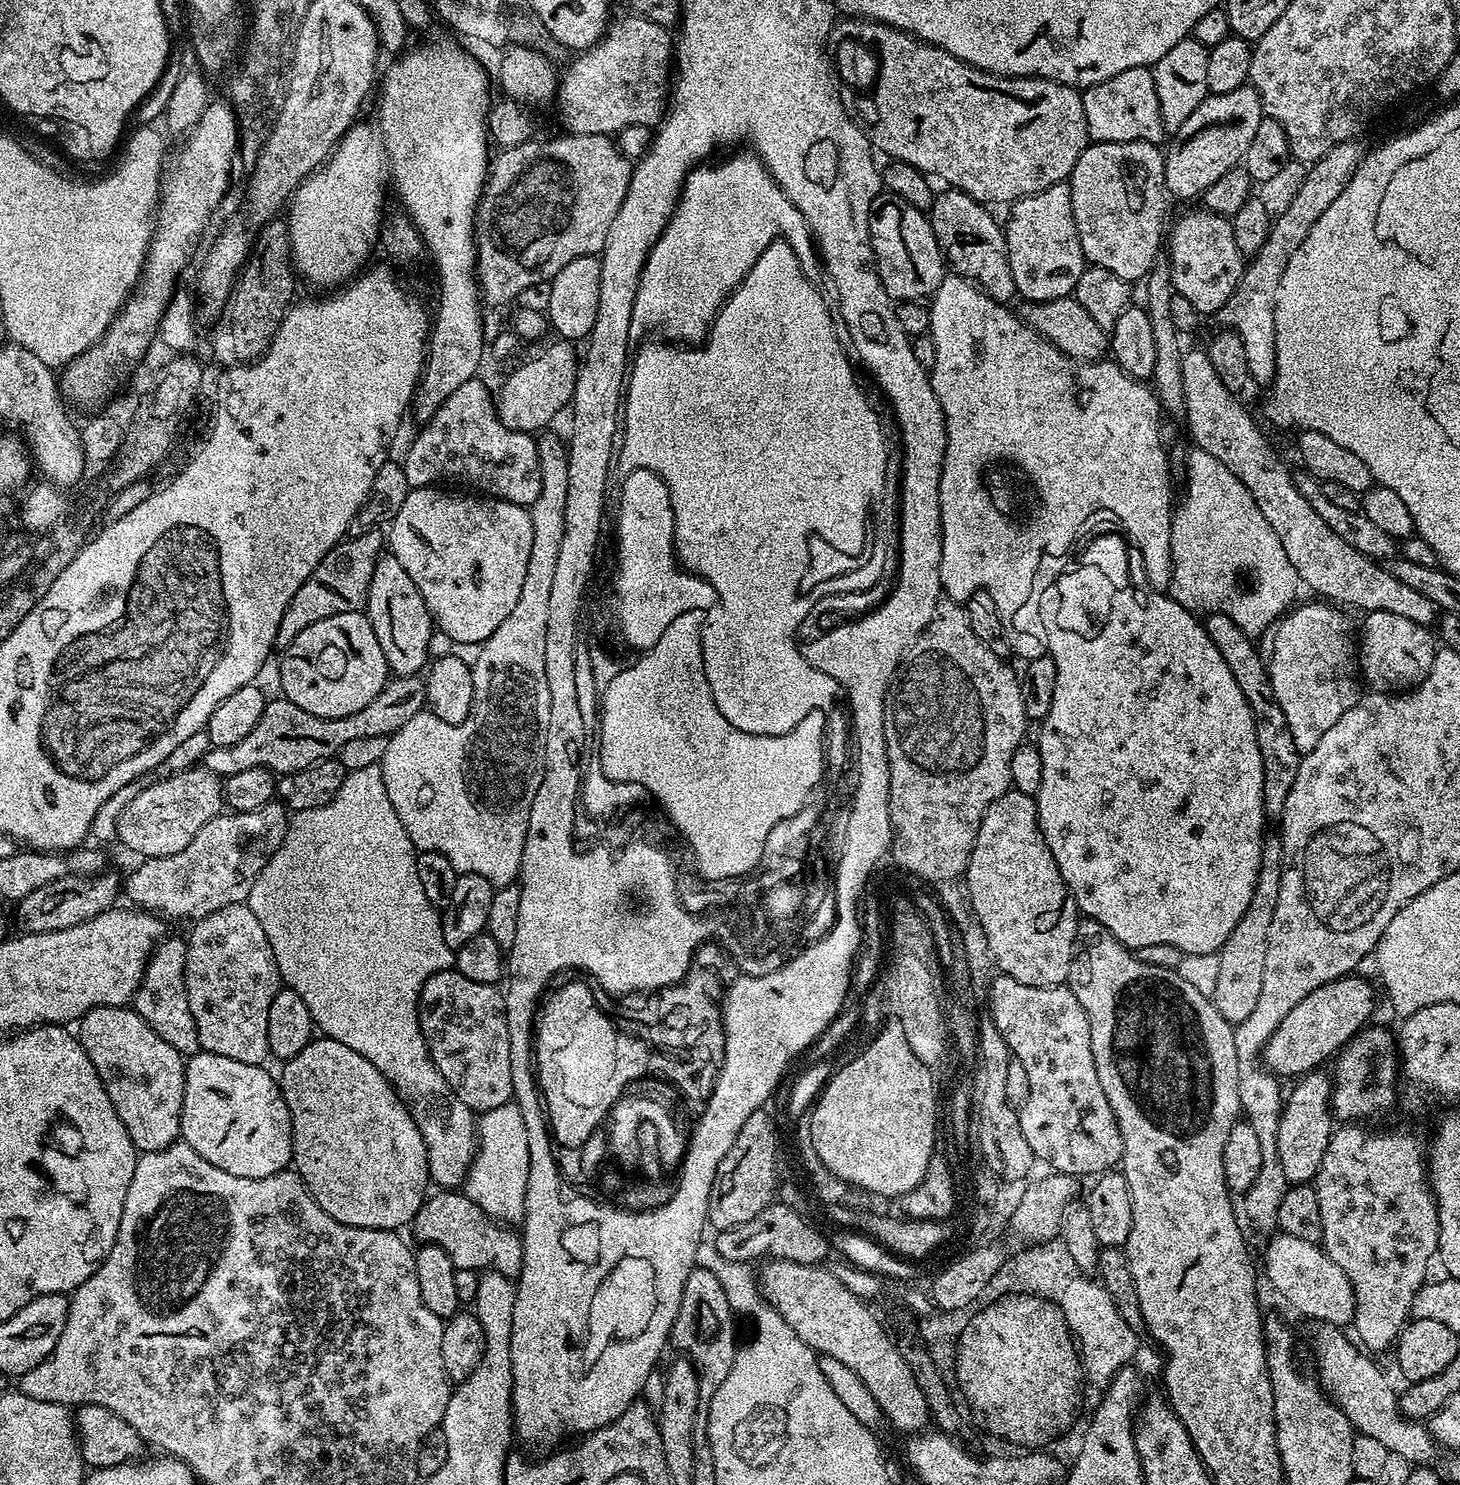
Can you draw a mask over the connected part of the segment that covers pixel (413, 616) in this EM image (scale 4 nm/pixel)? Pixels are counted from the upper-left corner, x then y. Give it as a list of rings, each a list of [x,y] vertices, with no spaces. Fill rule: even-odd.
[[[390,552],[383,553],[375,564],[365,609],[389,671],[395,677],[419,675],[430,658],[429,642],[434,631],[432,616],[410,574]]]

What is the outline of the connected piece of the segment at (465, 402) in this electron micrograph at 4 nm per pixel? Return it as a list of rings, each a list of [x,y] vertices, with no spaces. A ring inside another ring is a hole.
[[[480,378],[466,381],[454,394],[444,397],[442,406],[430,418],[430,422],[419,429],[420,433],[412,440],[408,453],[402,457],[404,473],[409,489],[439,485],[439,480],[448,484],[465,484],[465,489],[494,500],[505,500],[511,504],[531,506],[540,497],[542,474],[540,459],[536,449],[537,441],[527,432],[510,430],[504,425],[498,413],[493,393],[488,393]]]

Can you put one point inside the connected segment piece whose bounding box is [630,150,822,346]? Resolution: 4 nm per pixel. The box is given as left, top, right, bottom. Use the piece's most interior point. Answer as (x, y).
(727, 213)

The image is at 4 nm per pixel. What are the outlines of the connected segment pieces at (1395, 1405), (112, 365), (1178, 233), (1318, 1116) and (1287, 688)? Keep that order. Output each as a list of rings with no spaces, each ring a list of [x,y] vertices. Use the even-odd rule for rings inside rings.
[[[1320,1322],[1315,1325],[1315,1328],[1316,1333],[1312,1336],[1312,1348],[1316,1351],[1316,1369],[1314,1369],[1314,1372],[1318,1377],[1318,1383],[1342,1410],[1342,1414],[1346,1414],[1346,1418],[1352,1423],[1353,1429],[1361,1436],[1369,1436],[1370,1438],[1377,1439],[1378,1442],[1382,1442],[1389,1454],[1396,1455],[1397,1452],[1402,1459],[1409,1460],[1409,1465],[1431,1465],[1436,1452],[1438,1453],[1436,1440],[1432,1433],[1428,1431],[1427,1423],[1419,1420],[1410,1420],[1400,1411],[1400,1396],[1398,1392],[1392,1389],[1391,1382],[1384,1377],[1383,1370],[1366,1353],[1359,1352],[1355,1348],[1357,1345],[1351,1339],[1348,1341],[1339,1327]]]
[[[213,99],[211,103],[209,103],[208,107],[205,108],[204,113],[202,114],[200,121],[192,127],[192,131],[187,133],[183,137],[182,143],[184,145],[181,146],[180,149],[177,150],[176,153],[169,155],[167,159],[165,159],[162,165],[162,175],[160,178],[160,203],[156,206],[156,214],[154,217],[154,223],[152,226],[152,240],[148,243],[148,253],[146,254],[146,258],[144,259],[144,268],[140,272],[140,281],[136,284],[136,287],[133,288],[132,292],[128,296],[128,301],[120,307],[120,313],[112,319],[110,322],[110,326],[106,331],[104,331],[104,337],[100,339],[100,341],[95,344],[92,348],[88,348],[85,352],[82,353],[78,358],[74,358],[70,363],[65,364],[62,371],[58,376],[58,383],[60,385],[60,395],[63,397],[65,401],[69,405],[77,404],[80,408],[92,408],[88,410],[96,410],[99,404],[104,404],[108,399],[111,398],[112,395],[116,392],[116,387],[120,384],[120,379],[123,378],[124,375],[127,374],[128,371],[131,370],[132,367],[135,366],[136,363],[139,362],[140,359],[143,358],[144,355],[148,352],[148,347],[151,346],[152,340],[154,344],[154,337],[160,331],[160,323],[162,322],[162,318],[164,317],[164,312],[168,308],[168,303],[171,302],[173,296],[176,295],[178,291],[178,285],[176,283],[180,280],[180,275],[184,272],[184,267],[188,264],[188,259],[192,256],[192,251],[196,248],[196,243],[200,240],[200,235],[204,232],[204,227],[208,224],[208,219],[212,216],[212,211],[215,210],[216,207],[219,206],[220,203],[224,200],[224,195],[228,192],[228,183],[232,180],[232,163],[235,165],[238,160],[238,145],[236,143],[236,113],[234,111],[233,105],[231,103],[225,102],[223,104],[222,101]]]
[[[1199,211],[1188,212],[1177,218],[1173,228],[1171,225],[1166,236],[1166,263],[1175,295],[1187,298],[1201,314],[1216,314],[1234,294],[1234,286],[1238,286],[1246,267],[1246,256],[1238,250],[1238,242],[1234,242],[1229,217]]]
[[[1317,1070],[1299,1077],[1295,1083],[1297,1085],[1287,1093],[1284,1109],[1280,1113],[1276,1153],[1282,1172],[1291,1185],[1311,1183],[1315,1179],[1334,1131],[1331,1111],[1333,1083],[1331,1077],[1323,1072]]]
[[[1328,602],[1316,603],[1320,604],[1301,603],[1293,607],[1275,625],[1277,638],[1274,640],[1273,654],[1266,664],[1274,698],[1278,706],[1282,706],[1284,727],[1290,730],[1294,746],[1302,754],[1314,750],[1322,734],[1326,734],[1326,730],[1330,730],[1330,726],[1334,726],[1334,722],[1338,722],[1338,718],[1342,718],[1342,714],[1350,710],[1350,706],[1354,706],[1362,695],[1362,684],[1358,679],[1358,640],[1348,621],[1349,613]]]

